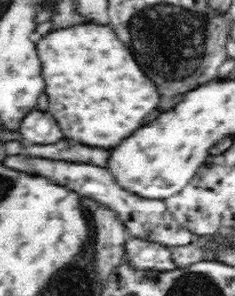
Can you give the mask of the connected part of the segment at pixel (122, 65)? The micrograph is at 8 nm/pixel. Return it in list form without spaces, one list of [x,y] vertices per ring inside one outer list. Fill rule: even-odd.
[[[84,22],[50,33],[48,39],[40,41],[50,113],[66,137],[104,149],[114,147],[138,129],[162,99],[158,85],[144,75],[130,49],[112,29],[104,24]]]

